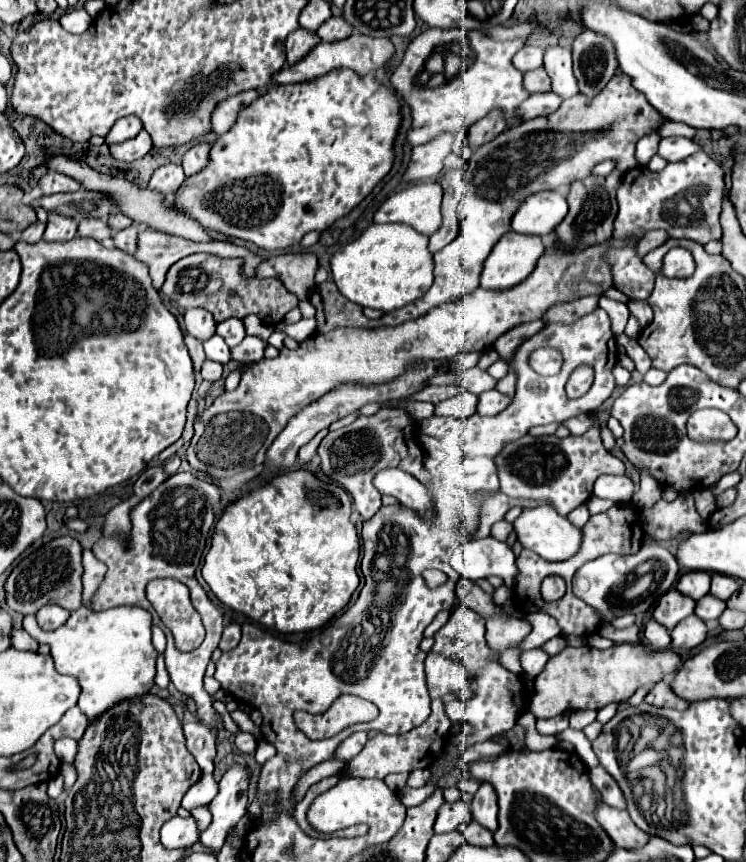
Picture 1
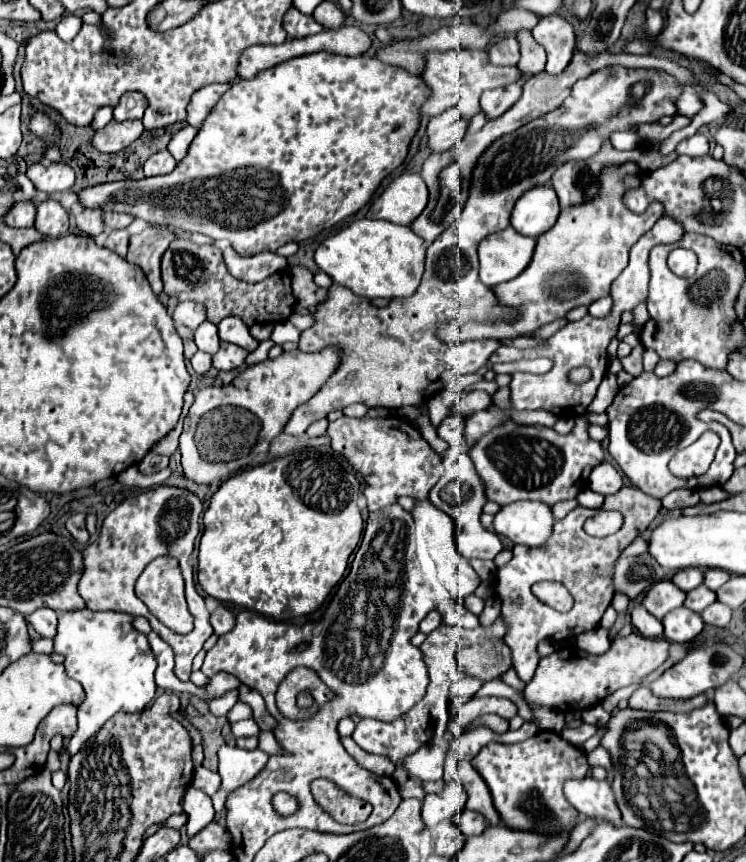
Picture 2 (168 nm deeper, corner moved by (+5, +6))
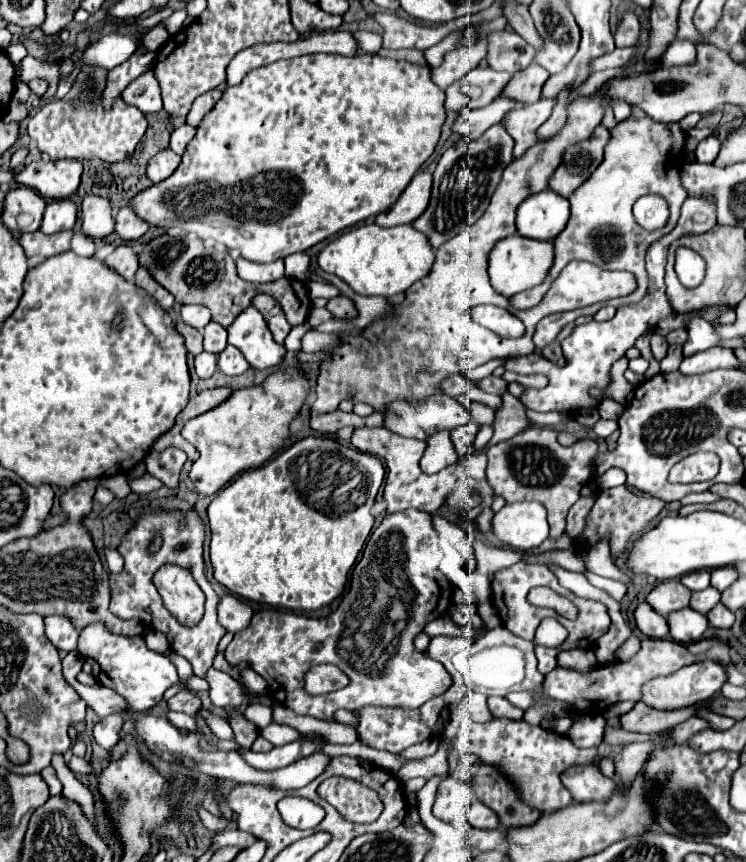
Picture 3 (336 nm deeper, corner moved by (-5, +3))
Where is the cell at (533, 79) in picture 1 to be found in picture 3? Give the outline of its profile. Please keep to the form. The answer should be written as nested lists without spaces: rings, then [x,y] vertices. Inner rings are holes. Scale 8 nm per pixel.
[[[508,2],[506,10],[504,10],[504,16],[510,20],[512,30],[518,32],[536,52],[542,48],[542,40],[540,40],[540,34],[536,32],[536,26],[534,26],[534,20],[528,12],[528,6]]]

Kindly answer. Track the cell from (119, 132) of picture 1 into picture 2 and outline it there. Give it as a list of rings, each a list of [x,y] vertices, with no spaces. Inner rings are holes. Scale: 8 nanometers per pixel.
[[[128,91],[120,97],[118,105],[114,107],[114,119],[126,121],[126,119],[142,119],[144,111],[148,107],[148,101],[138,91]]]

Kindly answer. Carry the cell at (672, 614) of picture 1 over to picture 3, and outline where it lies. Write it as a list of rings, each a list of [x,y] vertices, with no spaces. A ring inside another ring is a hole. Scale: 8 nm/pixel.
[[[668,580],[668,582],[660,582],[656,584],[656,588],[648,594],[646,602],[660,614],[660,616],[668,616],[674,610],[682,610],[688,606],[692,592],[688,588],[684,588],[684,584],[680,584],[680,580]]]

